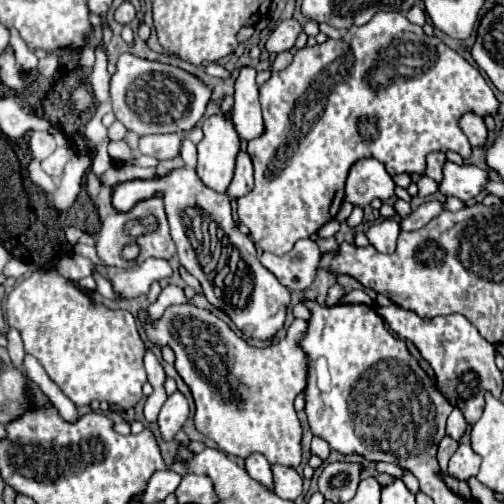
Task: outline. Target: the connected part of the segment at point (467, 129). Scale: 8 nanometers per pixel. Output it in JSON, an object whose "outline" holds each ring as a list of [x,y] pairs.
{"outline":[[[465,112],[459,118],[459,128],[465,132],[465,136],[469,138],[471,146],[485,144],[485,140],[487,140],[487,126],[485,126],[481,116],[477,116],[473,112]]]}

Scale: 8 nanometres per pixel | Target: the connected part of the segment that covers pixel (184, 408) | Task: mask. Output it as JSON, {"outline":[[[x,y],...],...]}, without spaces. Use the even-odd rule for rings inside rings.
{"outline":[[[177,390],[173,396],[167,398],[167,402],[163,404],[163,408],[159,412],[159,432],[165,442],[175,438],[175,434],[185,424],[187,414],[189,414],[189,404],[187,404],[185,396]]]}

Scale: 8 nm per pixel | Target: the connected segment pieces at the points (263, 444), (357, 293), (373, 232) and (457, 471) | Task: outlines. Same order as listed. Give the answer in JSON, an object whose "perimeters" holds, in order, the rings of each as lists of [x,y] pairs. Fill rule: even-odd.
{"perimeters":[[[[173,304],[159,320],[151,320],[147,310],[139,310],[139,320],[145,326],[147,338],[157,346],[171,346],[175,352],[175,368],[183,382],[189,386],[195,400],[195,428],[211,438],[223,452],[247,458],[253,452],[261,452],[271,464],[297,468],[301,464],[301,438],[303,430],[293,410],[297,394],[303,390],[307,376],[307,358],[299,352],[299,336],[303,336],[307,322],[293,320],[285,338],[279,342],[257,348],[239,338],[221,318],[209,310],[201,310],[193,304]]],[[[351,290],[351,292],[345,292],[339,302],[345,302],[345,304],[365,304],[365,306],[371,306],[375,304],[363,290]]],[[[385,218],[383,222],[373,224],[373,226],[367,230],[367,238],[369,238],[369,242],[371,242],[379,252],[391,254],[391,252],[395,252],[399,232],[401,232],[399,222],[395,222],[395,218]]],[[[459,444],[457,452],[449,460],[447,474],[453,476],[453,478],[457,478],[457,480],[469,480],[469,478],[477,476],[479,466],[481,466],[481,460],[471,450],[471,446],[469,444]]]]}

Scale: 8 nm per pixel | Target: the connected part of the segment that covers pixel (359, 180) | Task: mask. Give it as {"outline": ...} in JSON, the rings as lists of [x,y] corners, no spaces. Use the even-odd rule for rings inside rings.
{"outline":[[[375,158],[357,160],[347,176],[345,198],[355,206],[367,206],[373,198],[387,200],[393,196],[395,182]]]}

